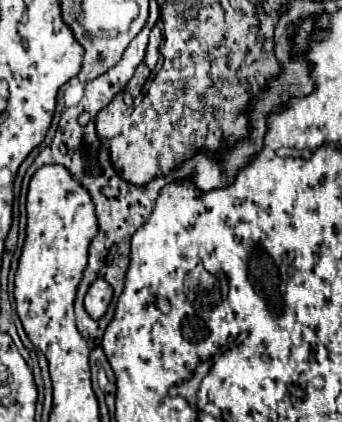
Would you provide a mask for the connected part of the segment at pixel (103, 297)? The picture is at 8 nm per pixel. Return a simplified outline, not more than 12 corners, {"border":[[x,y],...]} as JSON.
{"border":[[98,278],[84,298],[90,318],[100,320],[112,300],[110,284]]}

